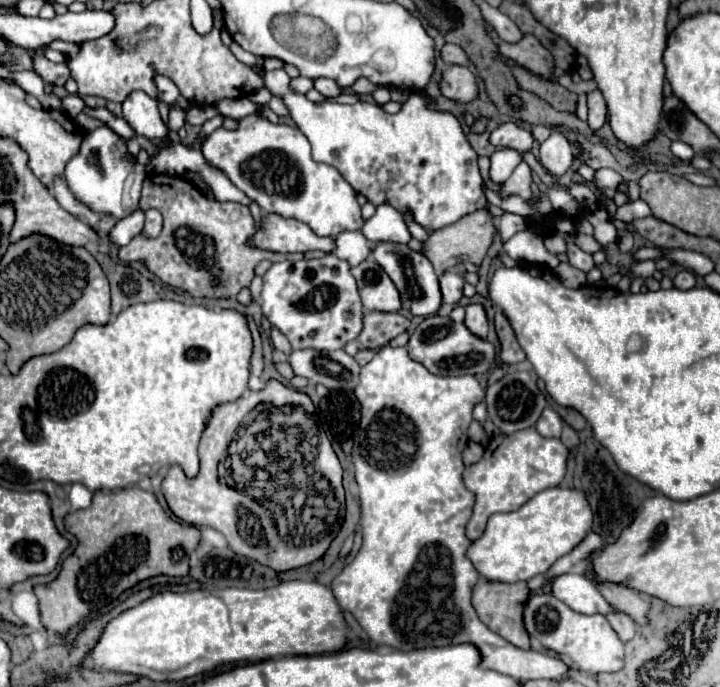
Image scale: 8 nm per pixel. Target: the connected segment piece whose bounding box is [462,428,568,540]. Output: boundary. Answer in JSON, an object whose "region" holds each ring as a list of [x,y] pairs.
{"region":[[[526,428],[524,432],[514,432],[512,436],[498,434],[490,438],[490,444],[486,446],[482,460],[468,466],[462,474],[464,486],[476,496],[474,512],[466,526],[466,536],[470,540],[480,538],[492,514],[520,508],[534,494],[558,486],[566,474],[566,456],[568,456],[568,448],[562,444],[562,440],[544,438],[534,428]]]}

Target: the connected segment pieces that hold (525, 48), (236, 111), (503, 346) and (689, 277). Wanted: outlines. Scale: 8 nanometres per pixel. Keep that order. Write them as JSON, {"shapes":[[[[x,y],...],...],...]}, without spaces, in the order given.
{"shapes":[[[[486,24],[486,30],[492,36],[492,42],[498,46],[502,56],[516,60],[520,66],[528,68],[530,72],[536,72],[538,76],[552,78],[552,68],[554,68],[552,54],[532,34],[524,34],[516,44],[508,44],[500,40],[488,24]]],[[[222,100],[216,104],[216,108],[224,114],[224,116],[230,116],[234,120],[242,120],[246,116],[250,116],[254,110],[262,108],[250,100]]],[[[500,310],[494,316],[494,328],[496,328],[496,336],[500,340],[500,360],[504,364],[524,362],[526,360],[526,354],[520,348],[520,344],[516,342],[516,336],[514,336],[508,320],[504,318],[504,314]]],[[[688,270],[678,272],[672,282],[674,282],[674,288],[678,288],[678,290],[690,290],[690,288],[696,286],[696,278],[694,278],[694,274],[688,272]]]]}

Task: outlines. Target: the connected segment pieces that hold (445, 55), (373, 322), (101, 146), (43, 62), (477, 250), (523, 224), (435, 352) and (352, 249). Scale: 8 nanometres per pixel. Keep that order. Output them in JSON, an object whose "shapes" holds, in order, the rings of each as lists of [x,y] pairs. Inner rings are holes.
{"shapes":[[[[444,44],[444,48],[440,50],[440,56],[446,64],[460,64],[460,66],[466,66],[470,60],[468,56],[464,54],[462,48],[456,48],[456,44]]],[[[364,312],[360,334],[352,342],[348,342],[344,350],[352,356],[364,348],[378,350],[386,346],[392,338],[402,334],[408,326],[410,320],[398,312]]],[[[102,124],[92,132],[82,136],[80,150],[68,160],[64,170],[66,184],[74,198],[88,206],[96,214],[112,216],[114,220],[122,220],[138,210],[142,182],[146,178],[146,168],[134,160],[130,160],[124,138],[120,138],[110,126]]],[[[34,52],[32,56],[32,64],[34,64],[34,72],[40,74],[40,78],[48,84],[56,84],[56,86],[64,86],[64,82],[70,78],[68,66],[62,64],[54,64],[50,62],[42,52]]],[[[486,208],[482,210],[476,210],[468,216],[462,216],[458,222],[454,224],[448,224],[444,228],[438,228],[438,230],[432,230],[428,232],[428,238],[424,240],[422,244],[422,254],[430,258],[432,266],[436,268],[438,274],[442,274],[444,270],[456,266],[460,260],[468,260],[468,262],[474,262],[476,266],[482,264],[490,244],[492,244],[492,236],[494,236],[494,222],[492,222],[492,216],[488,214]],[[442,240],[450,240],[450,242],[442,242]]],[[[504,212],[498,220],[498,232],[502,236],[502,242],[512,238],[516,232],[520,230],[526,230],[528,228],[528,220],[520,214],[510,214],[510,212]]],[[[428,316],[416,326],[408,342],[408,354],[412,360],[420,362],[428,372],[436,376],[482,374],[490,370],[496,358],[496,350],[490,342],[472,336],[464,324],[456,324],[450,318],[442,316]]],[[[344,230],[334,238],[334,252],[340,260],[346,260],[350,266],[364,262],[370,254],[370,242],[358,230]]]]}

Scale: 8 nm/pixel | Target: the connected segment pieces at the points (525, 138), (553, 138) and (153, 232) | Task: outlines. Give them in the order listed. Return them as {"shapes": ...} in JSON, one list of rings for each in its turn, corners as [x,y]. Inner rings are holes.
{"shapes":[[[[500,124],[496,130],[490,134],[490,144],[492,146],[504,146],[504,148],[514,148],[516,152],[526,152],[532,148],[532,134],[518,126],[518,124]]],[[[552,132],[550,138],[540,144],[540,162],[550,174],[562,176],[574,162],[568,138],[560,132]]],[[[148,208],[146,212],[146,224],[144,224],[144,234],[146,236],[158,236],[162,230],[162,216],[156,208]]]]}

